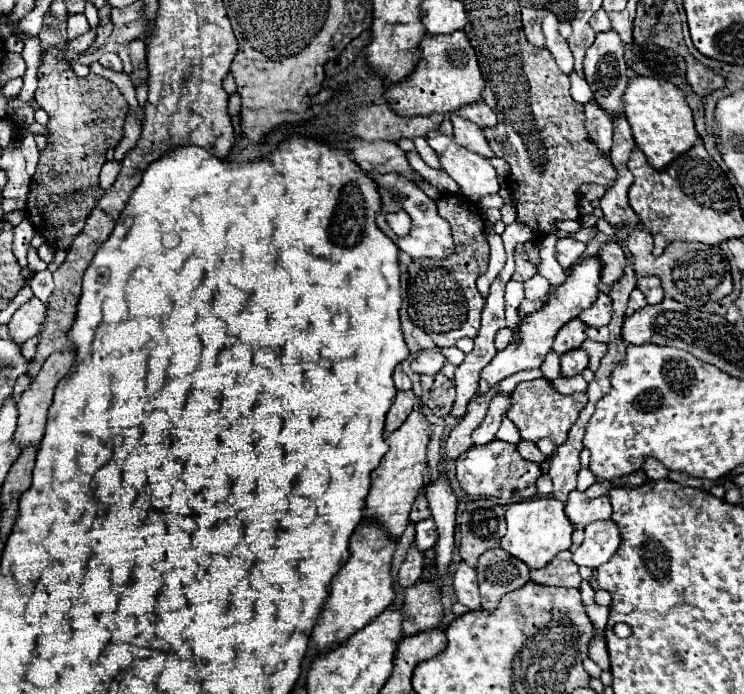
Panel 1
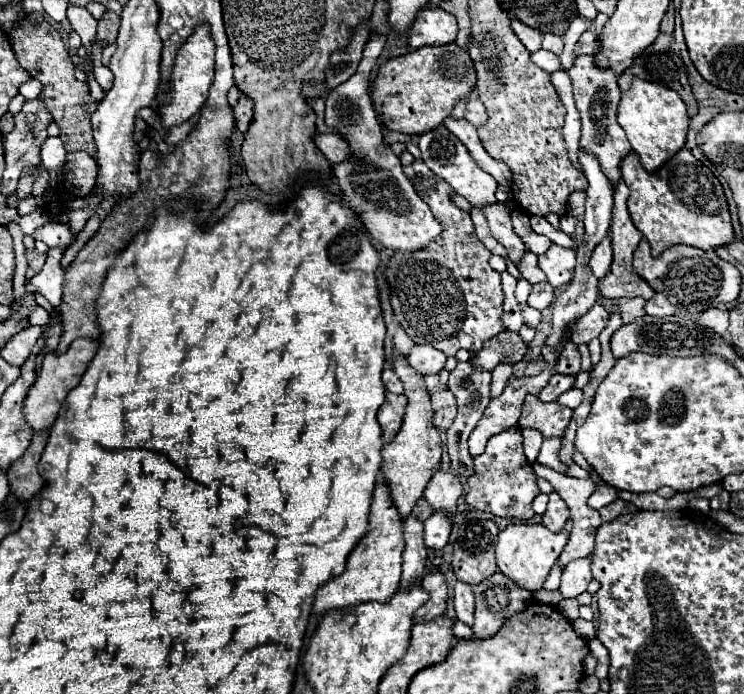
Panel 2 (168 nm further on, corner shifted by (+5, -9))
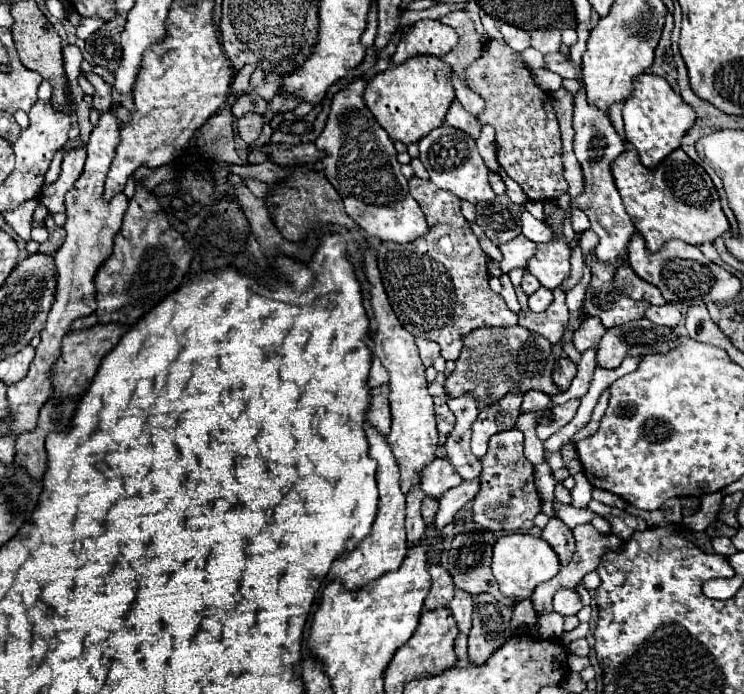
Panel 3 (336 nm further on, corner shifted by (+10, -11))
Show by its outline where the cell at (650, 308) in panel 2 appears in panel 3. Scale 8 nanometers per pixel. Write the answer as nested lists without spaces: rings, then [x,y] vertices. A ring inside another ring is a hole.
[[[666,303],[666,305],[650,305],[650,307],[646,309],[646,317],[648,317],[652,323],[666,325],[666,327],[676,327],[682,315],[680,315],[680,311],[678,311],[676,305]]]

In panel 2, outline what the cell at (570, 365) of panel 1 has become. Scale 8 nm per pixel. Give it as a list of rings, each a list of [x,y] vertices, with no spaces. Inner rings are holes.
[[[555,373],[555,375],[551,377],[551,381],[543,387],[543,391],[537,395],[539,401],[543,401],[543,403],[555,401],[561,393],[565,393],[565,391],[569,391],[569,389],[573,387],[573,379],[575,379],[575,377],[563,377],[563,375]]]

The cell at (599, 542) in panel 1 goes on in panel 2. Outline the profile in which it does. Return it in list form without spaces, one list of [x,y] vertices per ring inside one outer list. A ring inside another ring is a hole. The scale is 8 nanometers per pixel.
[[[585,557],[585,559],[575,559],[571,561],[565,569],[563,569],[563,577],[561,577],[561,585],[559,585],[559,593],[565,597],[565,599],[575,599],[579,597],[589,581],[591,581],[591,559]]]

